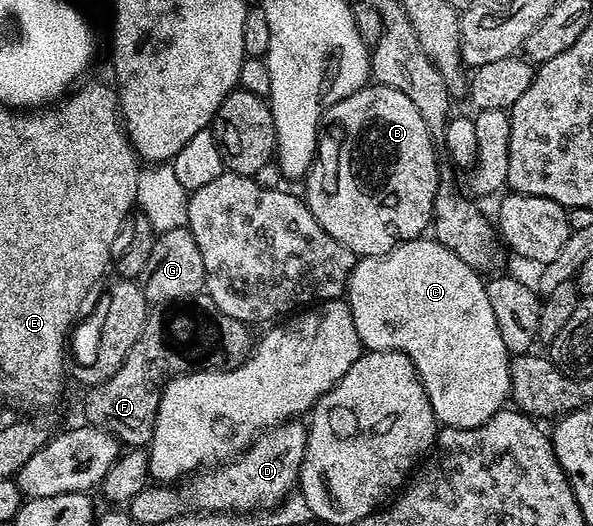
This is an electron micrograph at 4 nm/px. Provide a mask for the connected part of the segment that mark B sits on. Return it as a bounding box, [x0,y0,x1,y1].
[303,84,439,258]

